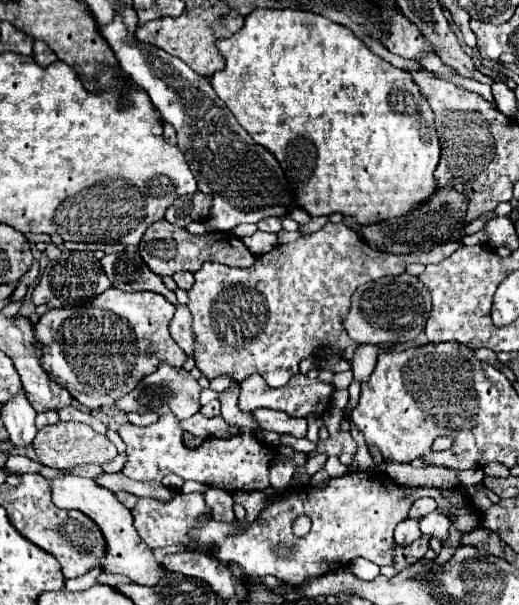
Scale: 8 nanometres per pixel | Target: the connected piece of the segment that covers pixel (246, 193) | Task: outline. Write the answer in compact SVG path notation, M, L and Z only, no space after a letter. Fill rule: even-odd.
M116 17L114 23L100 27L100 33L116 53L120 69L148 93L162 119L176 129L176 147L184 153L186 163L198 181L198 189L214 197L208 223L216 231L230 231L240 223L258 223L272 215L284 217L294 207L288 181L274 155L254 143L254 139L238 125L206 77L194 73L182 59L154 45L128 45L126 27L120 17Z

